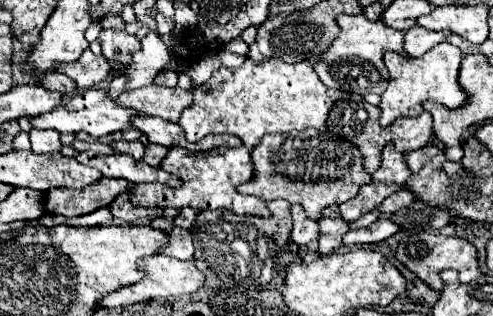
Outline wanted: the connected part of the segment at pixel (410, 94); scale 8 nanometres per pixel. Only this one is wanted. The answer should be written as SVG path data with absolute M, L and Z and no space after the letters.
M442 42L434 46L420 58L402 58L396 52L386 52L384 64L390 70L390 80L388 80L388 88L382 94L382 102L380 102L380 110L382 110L380 124L382 126L394 124L398 116L418 116L424 110L422 104L426 100L436 100L444 104L446 108L460 108L470 98L466 90L462 90L462 86L458 84L458 68L462 64L462 52L458 46L450 42Z

